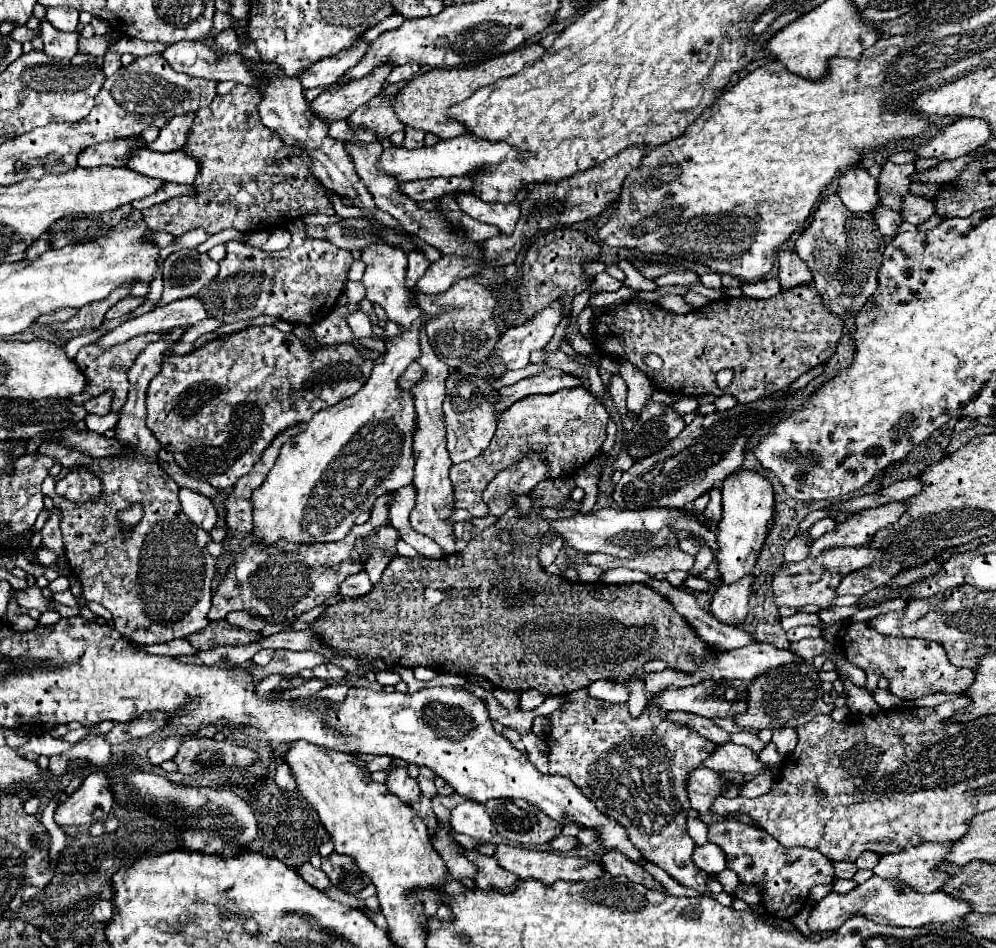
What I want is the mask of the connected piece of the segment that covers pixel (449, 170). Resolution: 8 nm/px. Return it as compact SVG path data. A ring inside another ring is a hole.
M473 134L455 136L451 140L439 140L435 146L427 148L389 148L383 150L379 166L395 176L399 182L433 178L433 176L467 176L471 170L479 170L479 166L489 166L495 162L503 162L507 158L519 158L519 150L515 146L507 146L507 142L483 142L483 138L475 138Z

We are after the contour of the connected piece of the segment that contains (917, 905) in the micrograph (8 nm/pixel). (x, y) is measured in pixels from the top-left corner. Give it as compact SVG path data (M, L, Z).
M871 876L867 882L855 886L847 894L831 892L819 904L815 904L807 924L813 932L835 932L839 926L853 914L867 916L877 924L891 924L891 926L909 926L919 928L927 924L949 924L953 928L963 928L965 916L973 912L967 902L959 902L959 898L951 898L941 890L931 894L915 894L915 890L907 890L907 886L899 886L899 882L887 882L879 876Z

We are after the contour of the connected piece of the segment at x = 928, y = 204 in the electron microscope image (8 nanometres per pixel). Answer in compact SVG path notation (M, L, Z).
M909 194L903 200L903 220L911 224L923 224L931 214L935 212L935 202L927 200L923 196L913 196Z

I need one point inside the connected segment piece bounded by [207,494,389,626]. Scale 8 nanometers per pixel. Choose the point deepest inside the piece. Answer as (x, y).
(278, 583)

